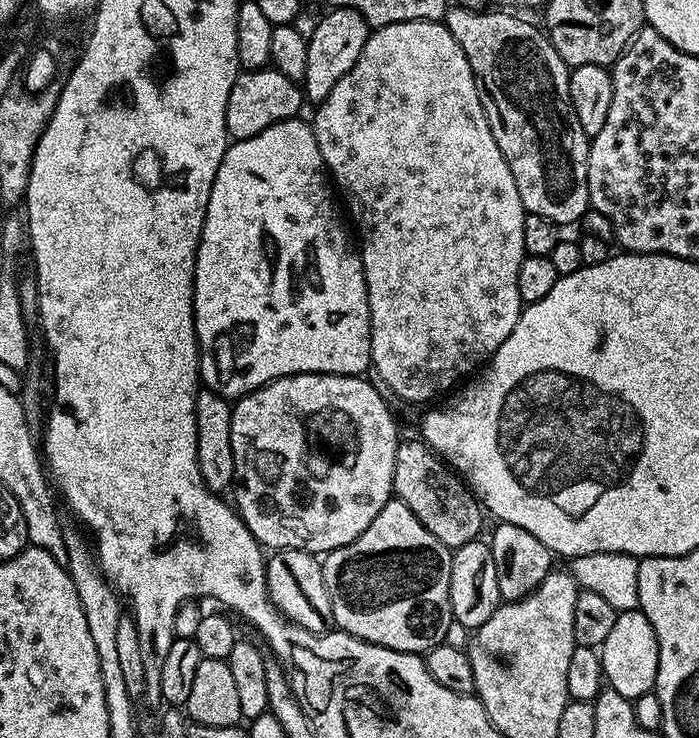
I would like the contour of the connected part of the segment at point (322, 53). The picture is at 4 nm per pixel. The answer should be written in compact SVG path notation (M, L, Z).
M333 7L333 12L328 12L317 19L314 26L314 35L308 40L306 50L306 74L302 81L302 91L313 105L318 106L334 90L334 82L358 62L358 54L362 54L362 46L366 46L370 35L368 23L353 8Z

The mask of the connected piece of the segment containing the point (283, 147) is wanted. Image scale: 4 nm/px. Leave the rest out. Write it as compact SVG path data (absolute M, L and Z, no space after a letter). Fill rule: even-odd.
M300 119L283 120L262 130L262 134L254 134L245 140L229 143L226 154L218 166L214 186L210 190L210 202L202 226L200 245L196 251L192 313L196 323L196 343L200 345L200 378L203 387L211 392L217 392L219 396L225 396L229 402L235 402L272 380L282 379L283 376L297 376L303 372L325 372L331 376L359 376L372 368L370 306L360 253L353 237L351 240L347 230L344 229L345 217L341 209L338 204L336 209L336 204L332 201L333 189L330 187L330 176L324 167L322 150L318 150L318 142L312 132L311 123L307 119L305 121Z

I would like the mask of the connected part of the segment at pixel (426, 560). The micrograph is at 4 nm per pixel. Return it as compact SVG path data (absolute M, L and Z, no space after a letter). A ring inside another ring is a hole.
M388 500L386 506L378 510L378 518L374 518L374 522L362 530L354 542L327 553L322 563L326 590L330 594L332 620L339 631L349 632L367 644L417 654L427 654L431 648L449 639L448 631L454 628L450 606L452 552L438 542L438 538L434 538L418 518L414 518L414 510L401 500Z

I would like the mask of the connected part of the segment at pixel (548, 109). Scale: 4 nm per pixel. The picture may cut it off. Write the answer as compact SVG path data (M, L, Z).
M449 7L442 22L450 30L450 34L454 34L454 38L462 46L470 62L470 70L474 74L476 85L481 88L482 106L486 110L486 118L494 134L494 142L498 142L498 150L502 150L510 166L510 174L514 174L514 182L518 185L518 194L522 198L525 213L551 220L557 226L572 224L575 220L577 223L590 207L588 199L590 138L582 130L578 114L574 114L574 106L570 102L568 81L570 69L562 62L558 50L554 50L547 35L539 27L536 29L530 21L523 20L520 17L523 15L513 14L508 10L503 11L496 16L496 40L468 40L472 36L472 27L476 24L477 13L467 8Z

